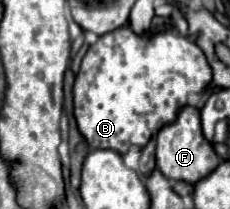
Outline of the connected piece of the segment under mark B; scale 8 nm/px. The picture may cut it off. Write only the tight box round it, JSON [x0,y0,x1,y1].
[73,25,213,155]

